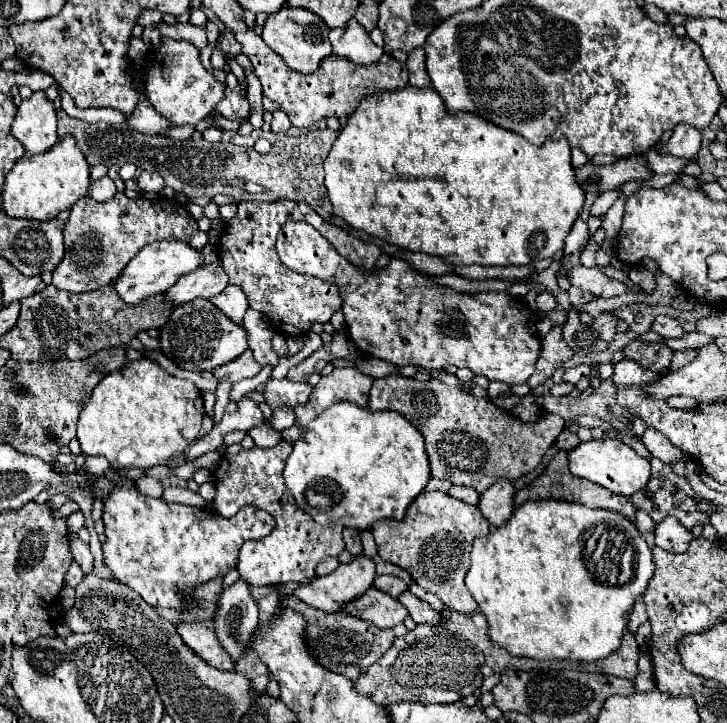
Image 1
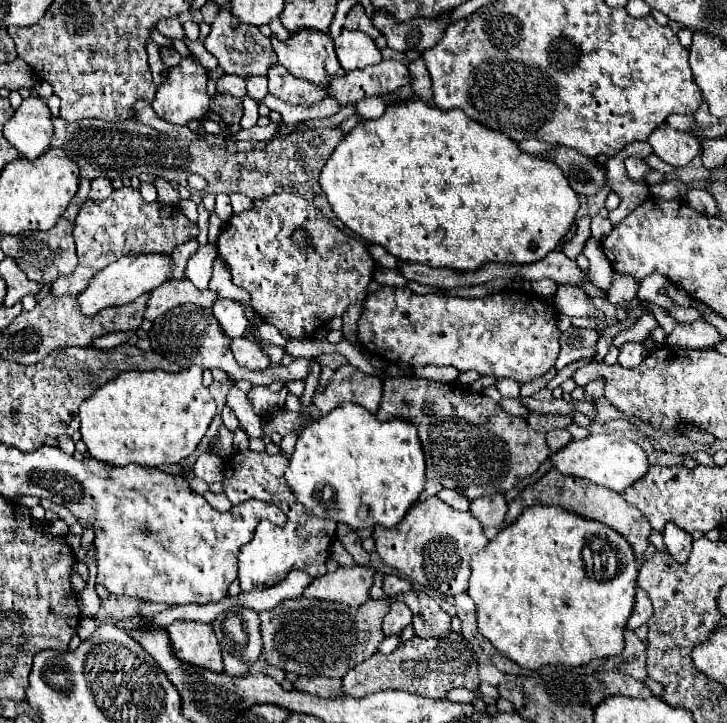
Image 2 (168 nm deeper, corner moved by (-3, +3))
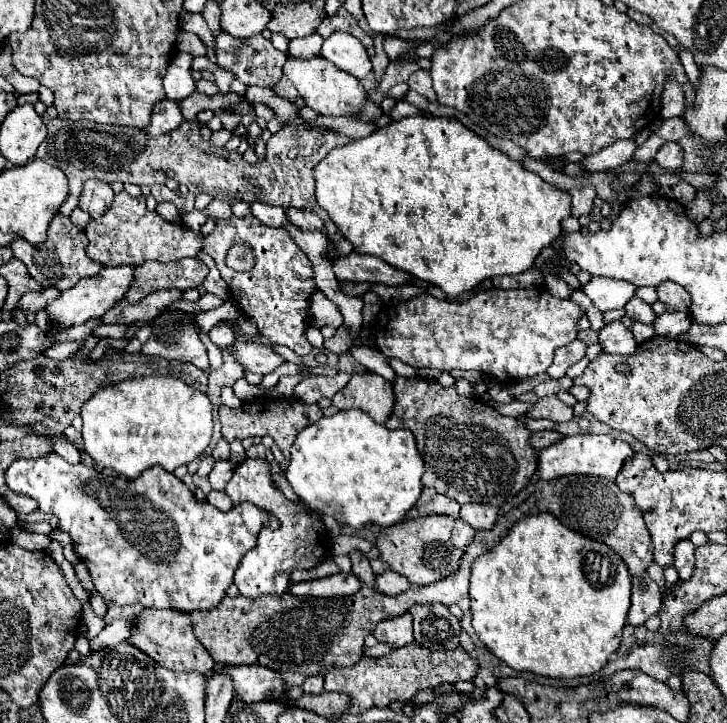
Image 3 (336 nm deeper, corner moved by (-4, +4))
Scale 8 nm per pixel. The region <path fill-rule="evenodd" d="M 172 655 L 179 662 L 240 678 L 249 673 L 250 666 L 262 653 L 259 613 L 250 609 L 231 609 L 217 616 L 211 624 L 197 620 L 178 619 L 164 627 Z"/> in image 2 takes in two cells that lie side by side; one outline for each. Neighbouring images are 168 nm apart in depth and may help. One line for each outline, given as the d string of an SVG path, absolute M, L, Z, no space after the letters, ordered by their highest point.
M231 609L211 622L222 651L223 673L240 678L262 653L259 613L250 609Z
M178 619L164 627L172 655L179 662L223 673L222 651L211 624Z

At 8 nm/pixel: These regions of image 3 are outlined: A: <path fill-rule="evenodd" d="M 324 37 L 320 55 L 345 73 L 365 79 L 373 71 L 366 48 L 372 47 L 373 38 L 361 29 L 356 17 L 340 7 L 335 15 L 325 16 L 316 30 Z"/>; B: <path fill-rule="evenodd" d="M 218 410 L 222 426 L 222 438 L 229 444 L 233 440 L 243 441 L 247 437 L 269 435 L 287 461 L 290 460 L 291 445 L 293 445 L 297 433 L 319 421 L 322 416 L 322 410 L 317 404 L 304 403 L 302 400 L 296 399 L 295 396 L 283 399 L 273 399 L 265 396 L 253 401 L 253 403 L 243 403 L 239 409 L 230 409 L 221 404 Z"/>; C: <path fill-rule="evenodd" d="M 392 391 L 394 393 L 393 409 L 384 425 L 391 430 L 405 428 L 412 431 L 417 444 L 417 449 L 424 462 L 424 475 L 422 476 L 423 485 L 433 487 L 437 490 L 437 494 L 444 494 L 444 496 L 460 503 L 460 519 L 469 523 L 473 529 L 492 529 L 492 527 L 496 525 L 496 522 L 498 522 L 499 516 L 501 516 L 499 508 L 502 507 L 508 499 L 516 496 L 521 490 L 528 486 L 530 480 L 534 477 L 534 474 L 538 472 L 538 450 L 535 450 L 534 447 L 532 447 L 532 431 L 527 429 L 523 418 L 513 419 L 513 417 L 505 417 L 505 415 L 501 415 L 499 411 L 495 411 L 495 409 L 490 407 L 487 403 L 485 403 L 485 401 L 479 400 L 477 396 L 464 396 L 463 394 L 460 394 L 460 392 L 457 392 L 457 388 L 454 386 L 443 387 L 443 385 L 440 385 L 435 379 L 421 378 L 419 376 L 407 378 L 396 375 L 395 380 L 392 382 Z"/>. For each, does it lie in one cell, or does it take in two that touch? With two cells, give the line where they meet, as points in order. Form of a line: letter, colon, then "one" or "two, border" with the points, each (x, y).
A: two, border (324, 38), (335, 31), (347, 31), (365, 48)
B: one
C: two, border (461, 506), (468, 502), (480, 502), (492, 504), (498, 508)

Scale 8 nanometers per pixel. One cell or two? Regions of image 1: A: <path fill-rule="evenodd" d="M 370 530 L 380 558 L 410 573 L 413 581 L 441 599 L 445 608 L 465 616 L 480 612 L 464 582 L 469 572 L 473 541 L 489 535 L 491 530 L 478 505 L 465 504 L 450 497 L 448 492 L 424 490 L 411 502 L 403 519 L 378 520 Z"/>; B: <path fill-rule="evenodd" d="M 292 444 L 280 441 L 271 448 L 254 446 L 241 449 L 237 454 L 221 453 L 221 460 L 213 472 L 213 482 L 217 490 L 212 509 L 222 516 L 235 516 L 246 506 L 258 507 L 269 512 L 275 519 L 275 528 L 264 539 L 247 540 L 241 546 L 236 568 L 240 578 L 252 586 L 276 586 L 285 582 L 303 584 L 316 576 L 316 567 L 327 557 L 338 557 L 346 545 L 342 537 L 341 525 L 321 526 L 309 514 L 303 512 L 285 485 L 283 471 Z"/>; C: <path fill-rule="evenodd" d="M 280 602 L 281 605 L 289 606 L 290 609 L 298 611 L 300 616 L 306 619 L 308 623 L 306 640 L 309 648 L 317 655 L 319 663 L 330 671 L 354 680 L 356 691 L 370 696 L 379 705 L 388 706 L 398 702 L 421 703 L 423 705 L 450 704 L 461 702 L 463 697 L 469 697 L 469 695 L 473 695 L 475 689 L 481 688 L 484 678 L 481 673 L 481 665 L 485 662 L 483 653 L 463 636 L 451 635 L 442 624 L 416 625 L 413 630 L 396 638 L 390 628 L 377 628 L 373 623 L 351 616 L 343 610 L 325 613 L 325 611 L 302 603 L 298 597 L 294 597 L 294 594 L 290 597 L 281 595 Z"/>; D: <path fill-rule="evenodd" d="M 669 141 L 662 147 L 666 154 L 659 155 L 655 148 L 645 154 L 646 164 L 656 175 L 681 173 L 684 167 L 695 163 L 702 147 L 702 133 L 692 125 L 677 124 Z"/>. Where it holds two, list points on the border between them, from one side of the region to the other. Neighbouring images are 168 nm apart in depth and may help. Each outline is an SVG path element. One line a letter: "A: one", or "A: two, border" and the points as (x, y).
A: one
B: one
C: two, border (396, 638), (379, 658), (363, 673), (353, 679)
D: two, border (666, 153), (675, 156), (694, 157)

